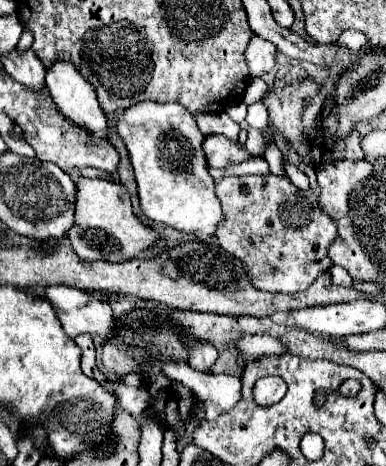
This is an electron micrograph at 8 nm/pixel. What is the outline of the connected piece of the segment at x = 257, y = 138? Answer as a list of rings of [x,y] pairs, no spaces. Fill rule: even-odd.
[[[248,133],[248,139],[244,143],[244,147],[252,153],[252,155],[264,155],[264,139],[262,133]]]

